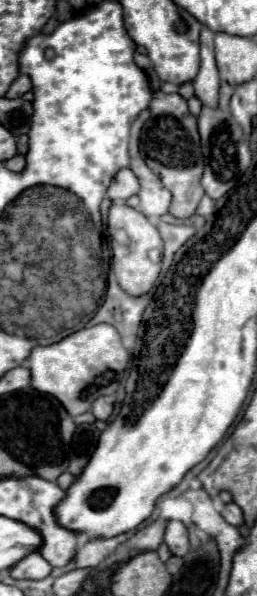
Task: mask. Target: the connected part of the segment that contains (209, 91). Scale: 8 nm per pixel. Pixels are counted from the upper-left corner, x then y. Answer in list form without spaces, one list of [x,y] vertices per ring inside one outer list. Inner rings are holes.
[[[202,28],[200,32],[200,70],[194,78],[194,90],[202,104],[216,106],[218,102],[220,76],[214,62],[214,32],[210,28]]]

